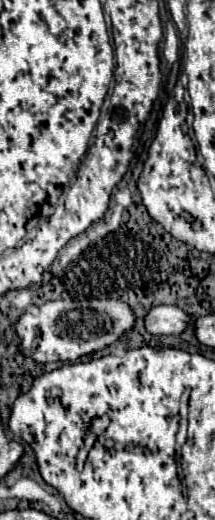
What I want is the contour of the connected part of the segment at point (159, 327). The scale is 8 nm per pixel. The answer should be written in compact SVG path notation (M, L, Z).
M154 306L144 318L146 330L154 336L180 334L186 328L186 324L188 324L186 312L174 306Z

